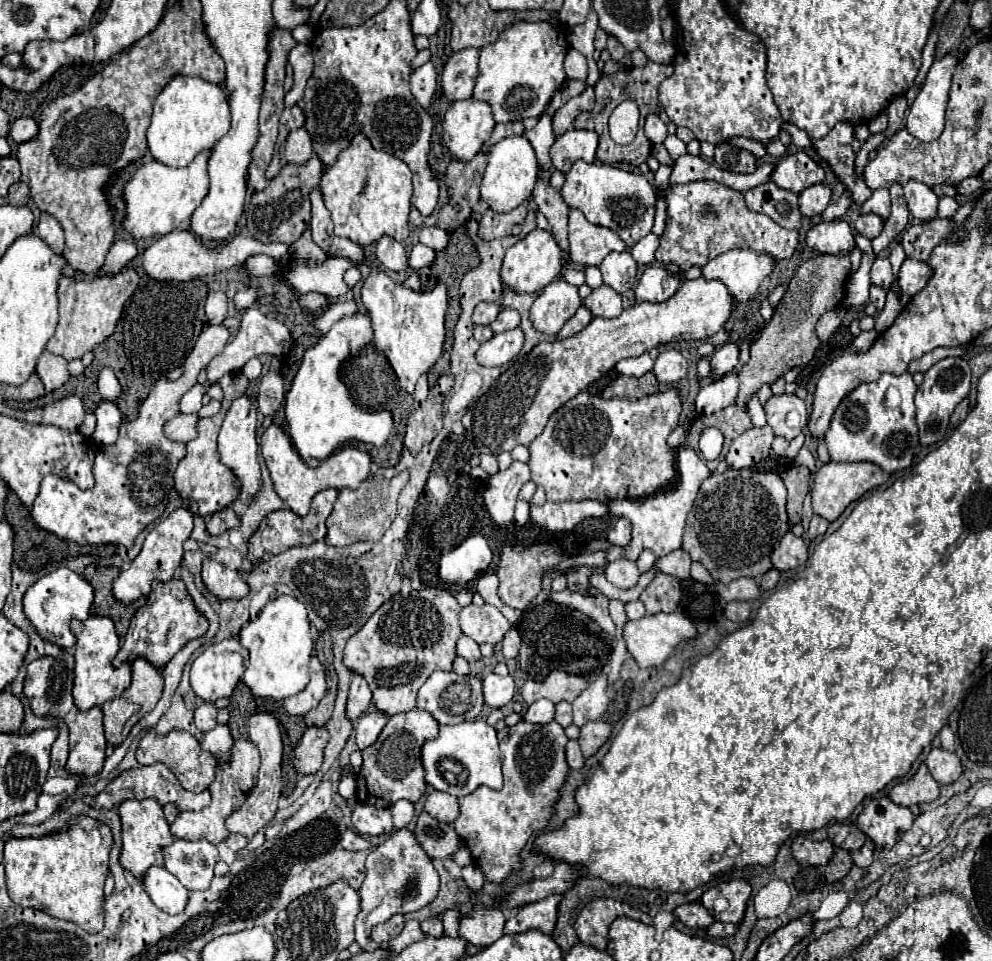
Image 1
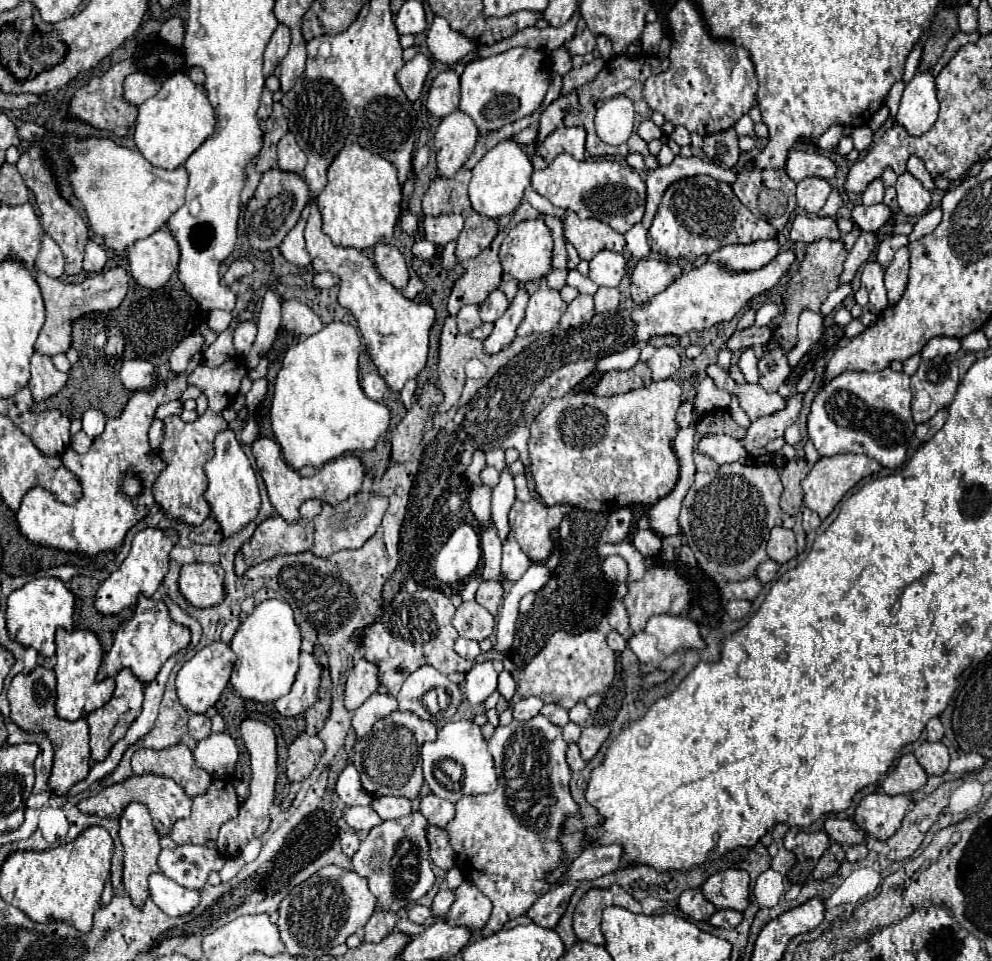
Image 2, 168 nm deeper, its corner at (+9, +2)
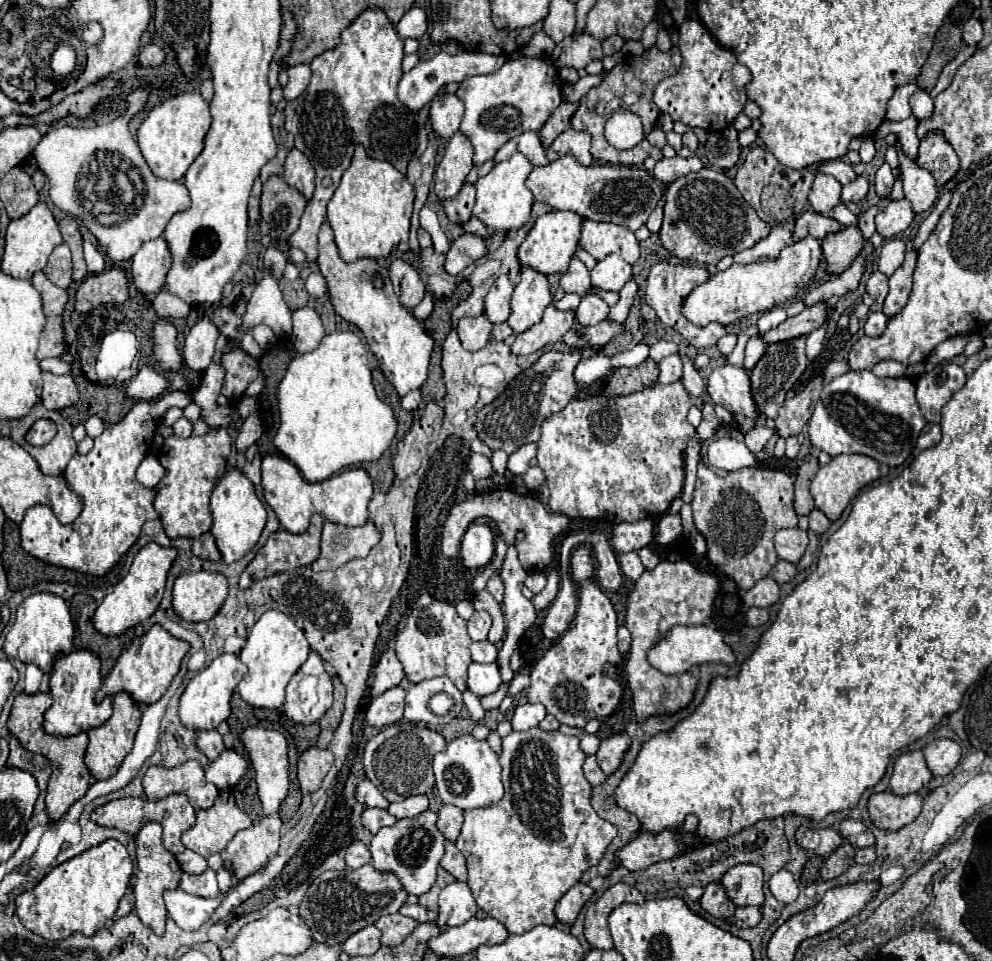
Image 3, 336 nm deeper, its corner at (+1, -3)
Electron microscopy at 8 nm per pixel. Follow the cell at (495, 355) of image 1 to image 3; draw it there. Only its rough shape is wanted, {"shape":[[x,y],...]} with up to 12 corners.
{"shape":[[525,266],[511,296],[515,334],[537,324],[553,302],[545,274]]}

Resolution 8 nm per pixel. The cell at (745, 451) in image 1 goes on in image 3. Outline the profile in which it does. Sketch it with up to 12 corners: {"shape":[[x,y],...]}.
{"shape":[[823,374],[785,400],[775,418],[779,436],[797,436],[823,390]]}

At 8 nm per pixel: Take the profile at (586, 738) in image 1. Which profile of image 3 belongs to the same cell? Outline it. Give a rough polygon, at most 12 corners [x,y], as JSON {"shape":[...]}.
{"shape":[[627,734],[601,740],[597,762],[607,776],[631,746]]}

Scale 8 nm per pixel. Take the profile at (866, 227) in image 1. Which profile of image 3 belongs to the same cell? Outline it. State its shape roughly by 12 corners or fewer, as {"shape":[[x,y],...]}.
{"shape":[[907,198],[891,200],[875,218],[889,240],[903,232],[915,214]]}

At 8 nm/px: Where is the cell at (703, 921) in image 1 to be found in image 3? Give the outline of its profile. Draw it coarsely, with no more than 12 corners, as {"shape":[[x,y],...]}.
{"shape":[[719,882],[707,884],[701,906],[715,918],[731,918],[735,904]]}

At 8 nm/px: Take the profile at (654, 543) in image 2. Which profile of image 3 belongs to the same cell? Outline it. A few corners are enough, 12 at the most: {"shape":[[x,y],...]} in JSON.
{"shape":[[665,514],[655,542],[669,544],[683,532],[679,514]]}

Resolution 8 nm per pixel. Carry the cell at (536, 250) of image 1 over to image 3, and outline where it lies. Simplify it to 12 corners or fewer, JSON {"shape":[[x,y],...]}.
{"shape":[[575,212],[537,218],[519,248],[521,266],[565,272],[583,218]]}

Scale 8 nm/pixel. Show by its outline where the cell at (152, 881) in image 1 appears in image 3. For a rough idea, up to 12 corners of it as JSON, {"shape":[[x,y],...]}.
{"shape":[[181,888],[165,892],[165,906],[183,930],[205,924],[221,898],[199,898]]}

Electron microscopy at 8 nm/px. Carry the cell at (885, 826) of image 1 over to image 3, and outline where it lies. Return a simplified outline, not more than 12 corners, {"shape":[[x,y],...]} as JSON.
{"shape":[[871,794],[877,828],[895,832],[919,816],[923,796]]}

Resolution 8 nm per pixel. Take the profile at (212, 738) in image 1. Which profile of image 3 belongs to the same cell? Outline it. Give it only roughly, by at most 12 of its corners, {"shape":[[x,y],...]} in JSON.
{"shape":[[225,750],[205,776],[219,790],[233,788],[247,762]]}

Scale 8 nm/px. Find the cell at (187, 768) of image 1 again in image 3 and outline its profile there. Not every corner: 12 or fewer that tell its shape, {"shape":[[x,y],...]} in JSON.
{"shape":[[197,760],[175,770],[151,766],[149,800],[183,792],[195,810],[213,806],[219,790]]}

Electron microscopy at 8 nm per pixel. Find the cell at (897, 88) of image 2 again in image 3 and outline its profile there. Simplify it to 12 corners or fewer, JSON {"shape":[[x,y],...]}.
{"shape":[[899,154],[905,198],[915,214],[937,200],[929,170]]}

